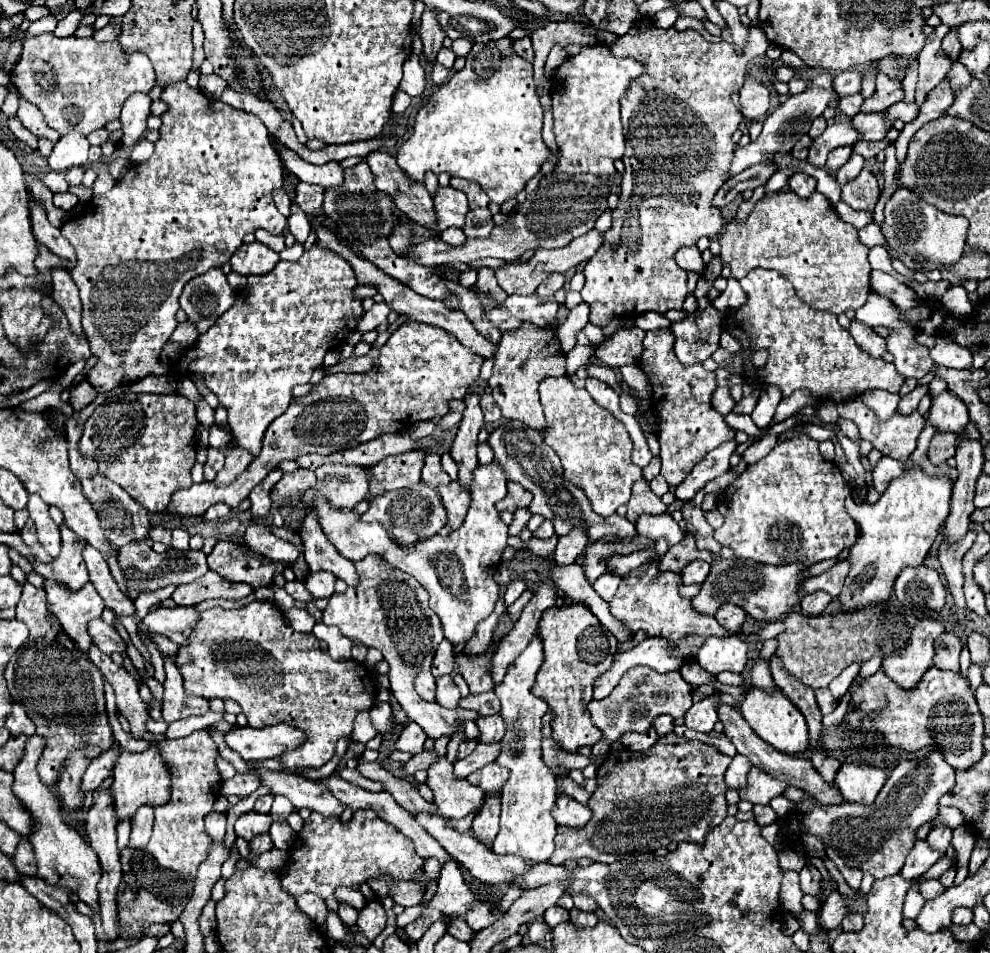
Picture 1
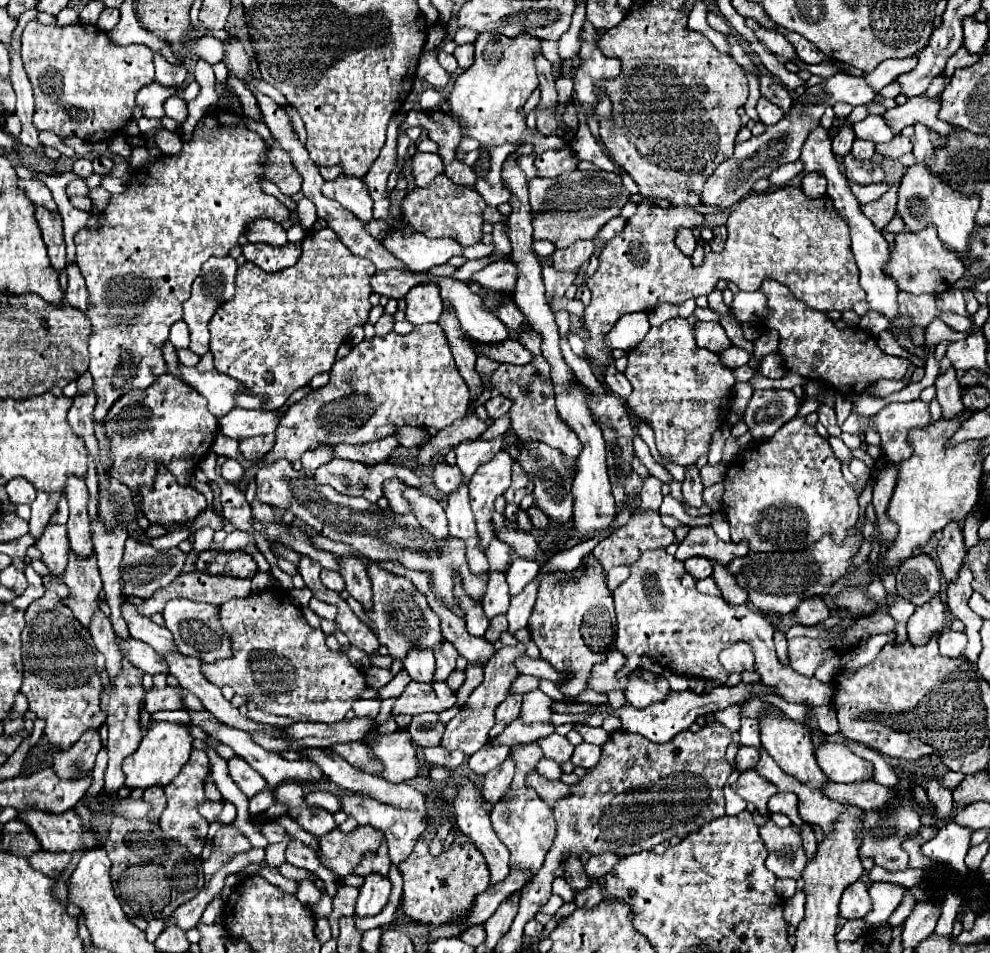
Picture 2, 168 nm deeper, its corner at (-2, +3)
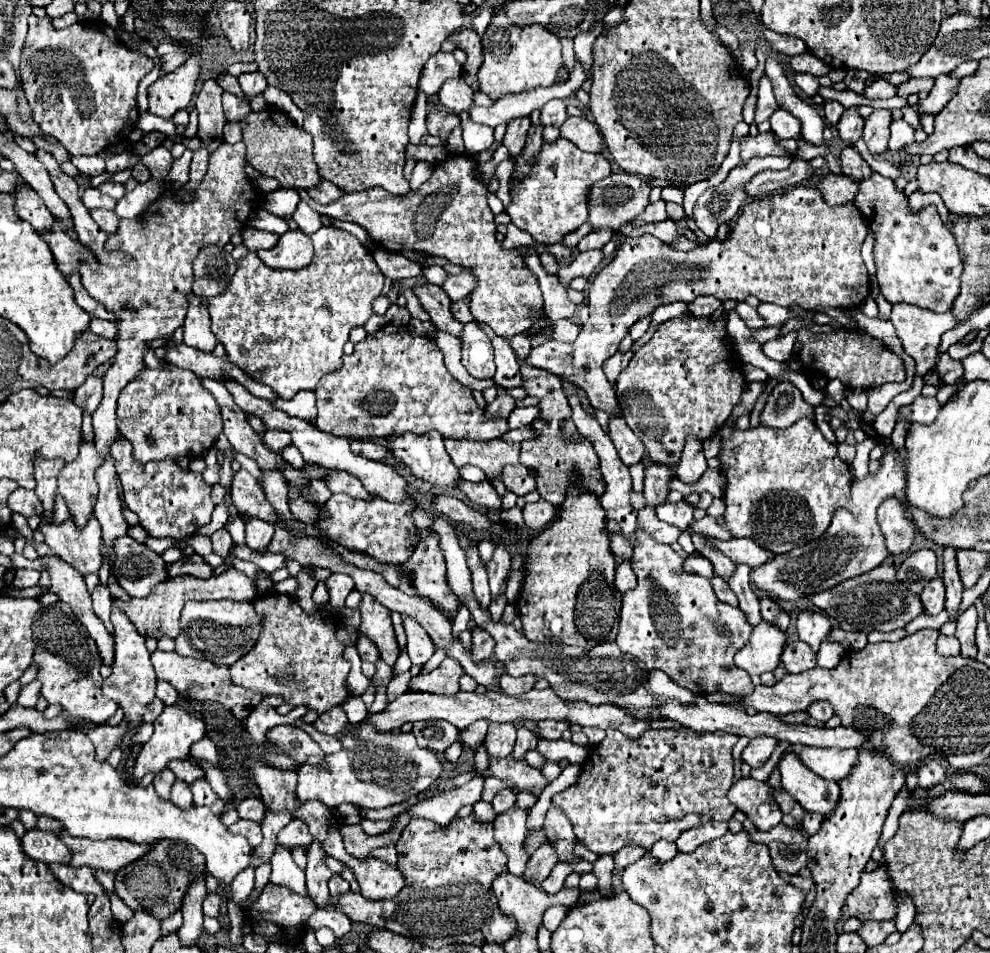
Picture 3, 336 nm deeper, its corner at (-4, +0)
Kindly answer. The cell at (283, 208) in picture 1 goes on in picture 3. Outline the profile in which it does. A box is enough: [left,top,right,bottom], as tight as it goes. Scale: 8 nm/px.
[243,106,323,190]

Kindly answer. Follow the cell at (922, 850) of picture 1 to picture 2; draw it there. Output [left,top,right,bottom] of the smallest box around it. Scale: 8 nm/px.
[923,819,971,875]

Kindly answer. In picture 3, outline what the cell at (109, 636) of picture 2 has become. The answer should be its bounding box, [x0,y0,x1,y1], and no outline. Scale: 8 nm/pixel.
[91,586,113,634]

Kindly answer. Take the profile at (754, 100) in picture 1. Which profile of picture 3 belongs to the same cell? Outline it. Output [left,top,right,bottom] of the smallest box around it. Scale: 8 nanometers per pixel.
[769,108,801,138]

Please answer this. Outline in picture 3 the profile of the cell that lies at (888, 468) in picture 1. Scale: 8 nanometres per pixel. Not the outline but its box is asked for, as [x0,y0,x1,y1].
[877,496,913,554]

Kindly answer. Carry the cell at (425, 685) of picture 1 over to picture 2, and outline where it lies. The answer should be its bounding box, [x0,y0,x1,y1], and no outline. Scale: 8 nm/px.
[403,649,435,683]

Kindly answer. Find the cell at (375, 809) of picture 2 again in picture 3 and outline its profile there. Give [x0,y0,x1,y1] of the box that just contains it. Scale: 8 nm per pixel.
[405,776,483,826]

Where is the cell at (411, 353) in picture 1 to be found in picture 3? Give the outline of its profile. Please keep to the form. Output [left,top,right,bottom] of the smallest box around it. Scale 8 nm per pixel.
[315,326,509,440]

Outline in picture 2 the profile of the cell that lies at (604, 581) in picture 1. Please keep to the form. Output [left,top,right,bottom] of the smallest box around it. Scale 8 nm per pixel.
[607,567,629,591]

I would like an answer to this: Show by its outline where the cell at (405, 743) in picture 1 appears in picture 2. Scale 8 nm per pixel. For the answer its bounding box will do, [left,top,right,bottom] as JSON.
[407,713,445,747]

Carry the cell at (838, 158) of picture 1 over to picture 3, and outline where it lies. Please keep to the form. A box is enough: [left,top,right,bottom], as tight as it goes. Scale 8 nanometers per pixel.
[837,110,863,146]

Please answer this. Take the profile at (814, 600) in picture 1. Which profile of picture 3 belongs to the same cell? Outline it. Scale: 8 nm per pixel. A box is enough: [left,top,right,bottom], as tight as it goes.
[797,610,831,652]

